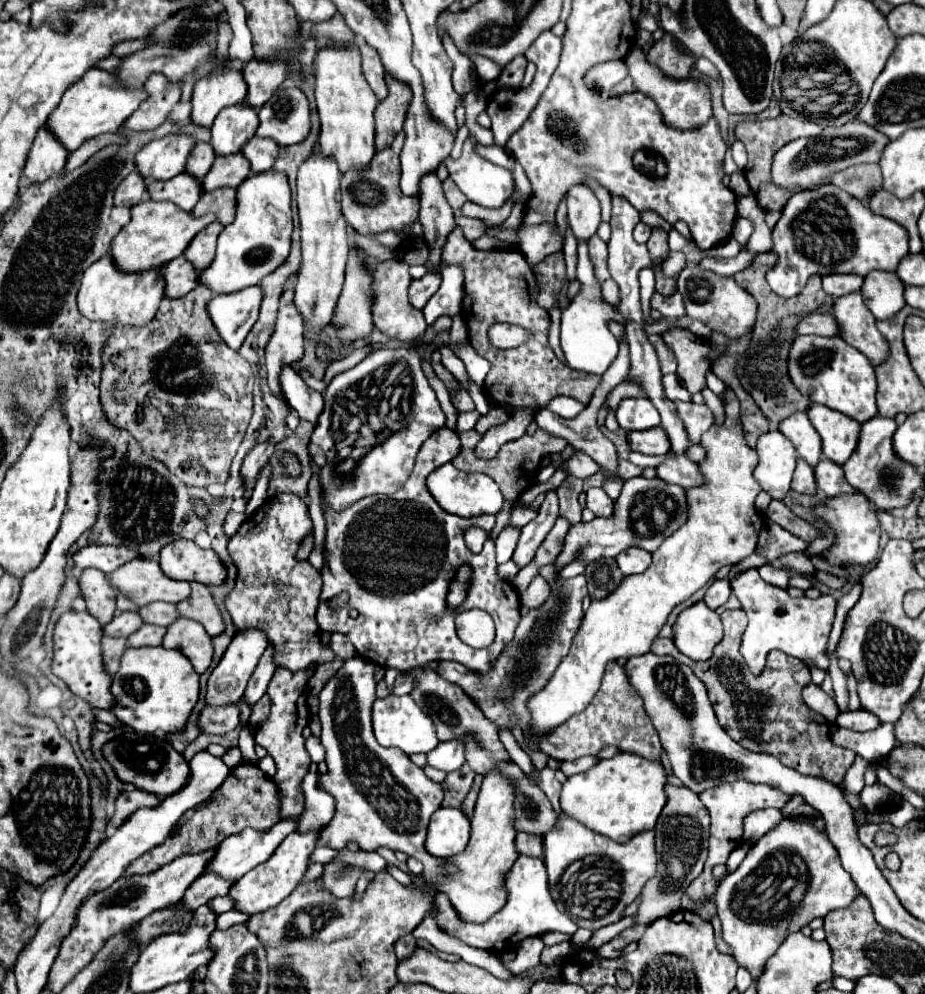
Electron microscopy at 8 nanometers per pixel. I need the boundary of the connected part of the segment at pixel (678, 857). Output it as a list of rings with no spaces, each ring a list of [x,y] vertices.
[[[666,786],[666,794],[668,794],[668,802],[656,824],[658,870],[656,870],[654,884],[652,884],[652,880],[648,880],[640,894],[640,908],[634,916],[636,926],[638,924],[648,926],[662,916],[668,916],[668,914],[674,914],[676,910],[680,910],[682,908],[680,898],[686,892],[688,884],[700,876],[706,854],[708,854],[710,818],[708,818],[708,810],[700,802],[698,794],[688,788],[676,788],[676,786]]]

